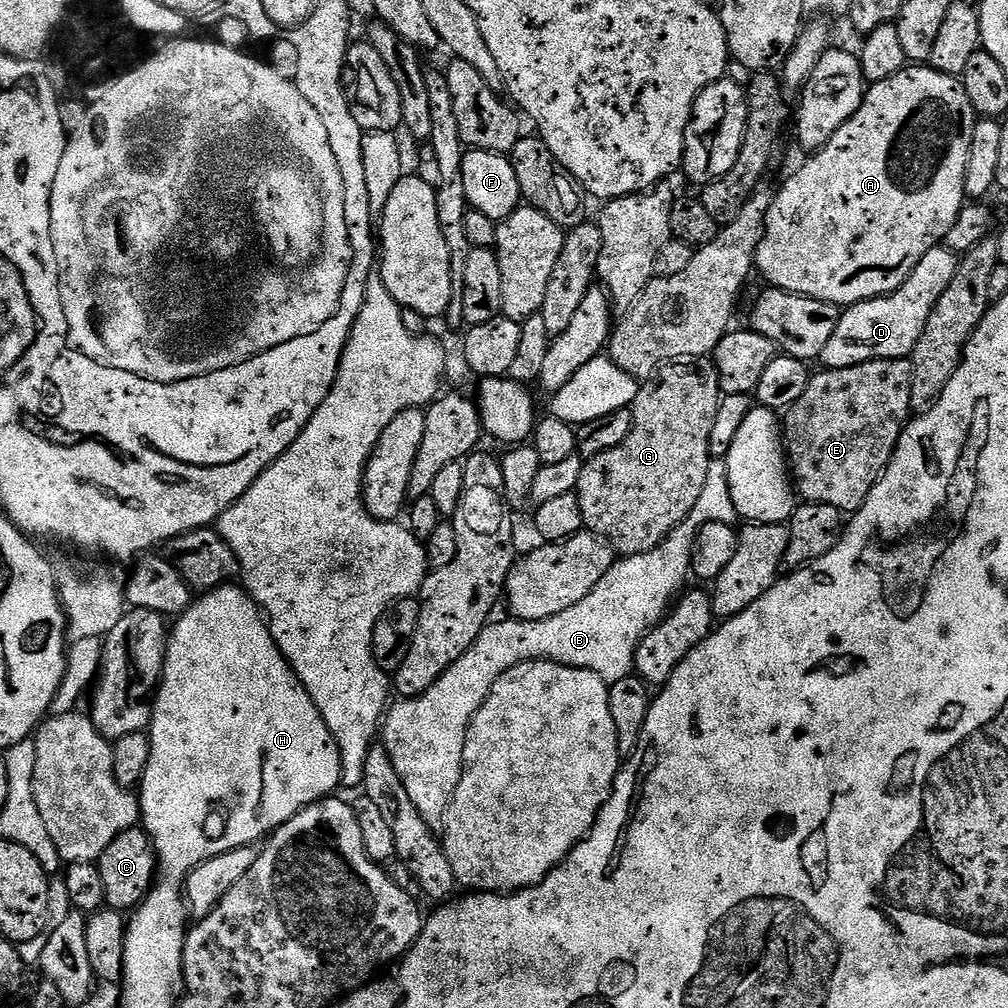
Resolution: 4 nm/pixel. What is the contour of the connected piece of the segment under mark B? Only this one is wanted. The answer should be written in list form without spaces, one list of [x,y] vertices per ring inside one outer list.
[[[713,458],[708,461],[706,482],[702,485],[702,494],[698,494],[698,502],[694,502],[694,510],[686,514],[683,522],[660,545],[644,554],[617,559],[610,566],[610,570],[602,574],[602,582],[598,582],[598,586],[594,586],[594,590],[590,590],[590,594],[586,594],[582,602],[562,610],[562,614],[554,614],[554,618],[507,618],[508,620],[500,620],[497,624],[496,621],[488,623],[482,634],[478,634],[474,646],[470,646],[470,650],[466,650],[466,654],[462,654],[462,658],[458,658],[458,662],[454,662],[454,666],[450,666],[450,670],[446,670],[446,674],[442,674],[442,678],[438,678],[438,682],[430,686],[430,690],[420,696],[397,699],[387,709],[382,721],[382,746],[390,754],[394,770],[398,770],[398,778],[402,778],[402,786],[406,786],[406,791],[410,794],[410,802],[418,806],[418,814],[422,814],[424,821],[433,830],[443,825],[444,818],[448,815],[448,804],[452,801],[464,769],[464,747],[470,722],[474,714],[478,714],[482,702],[486,702],[491,694],[494,682],[498,682],[498,678],[502,678],[506,670],[531,660],[549,660],[578,670],[590,670],[609,686],[633,675],[640,640],[668,613],[677,597],[685,591],[684,583],[690,580],[692,551],[698,530],[702,530],[702,526],[710,522],[735,525],[737,520],[734,498],[730,498],[727,459]]]

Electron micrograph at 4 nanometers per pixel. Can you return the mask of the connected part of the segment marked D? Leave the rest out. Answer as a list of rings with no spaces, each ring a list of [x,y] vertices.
[[[943,246],[931,248],[926,258],[914,266],[908,281],[901,288],[889,296],[879,296],[845,307],[840,313],[834,335],[830,342],[826,342],[826,350],[822,350],[819,363],[825,369],[830,369],[871,360],[903,360],[911,357],[922,330],[926,330],[930,310],[934,310],[938,298],[942,298],[946,286],[950,286],[950,281],[954,279],[957,263],[957,253]]]

